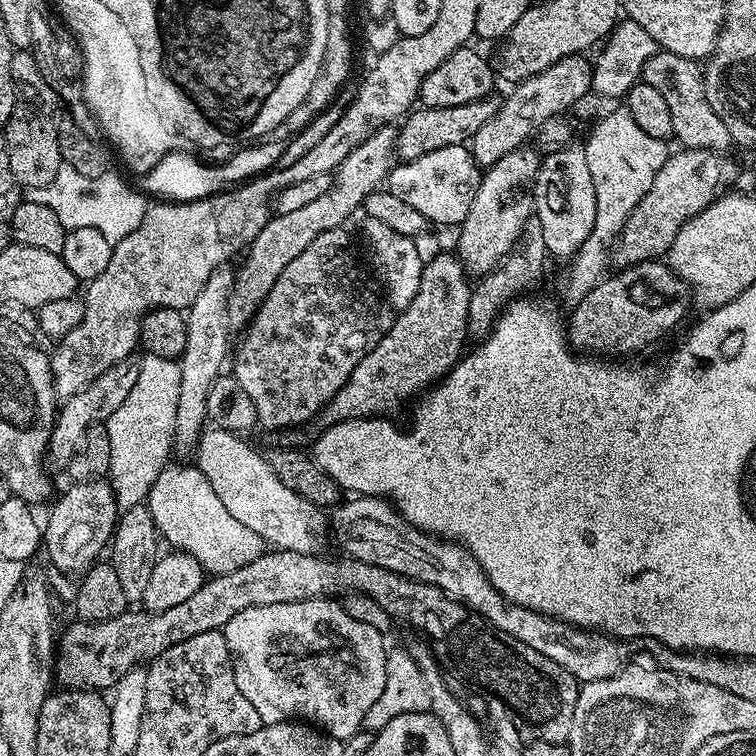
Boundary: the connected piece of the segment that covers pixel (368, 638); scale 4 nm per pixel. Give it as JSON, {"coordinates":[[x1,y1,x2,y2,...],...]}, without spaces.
{"coordinates":[[321,598,318,600,278,602,274,606,250,606,250,610,242,610,242,614,234,614,234,618,230,618,230,622,226,622,222,631,226,638,228,655,232,658,234,682,238,682,238,690,242,690,246,702,250,702,250,706,254,706,254,710,258,710,261,725,283,724,299,718,301,721,319,728,321,732,327,732,335,740,348,742,351,741,350,738,356,731,361,731,364,728,366,710,370,710,370,706,374,706,374,702,378,702,379,696,382,695,382,689,386,686,386,658,389,649,384,648,385,633,374,629,373,626,366,625,364,622,358,622,355,618,350,618,343,603,337,602,335,599]]}

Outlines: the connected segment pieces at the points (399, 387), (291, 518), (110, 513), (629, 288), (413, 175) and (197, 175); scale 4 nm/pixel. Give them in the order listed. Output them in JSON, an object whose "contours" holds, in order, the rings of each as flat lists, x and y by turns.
{"contours":[[[441,251,439,256,425,263,418,294,414,294,410,306,395,313,382,342,364,353,362,362,354,366,342,390,325,404,318,417,321,429,343,420,387,417,392,414,388,412,402,407,411,396,419,397,443,380,465,355,464,343,470,340,467,322,473,285,459,255,449,252]],[[208,426,194,451,195,467,208,479,210,486,214,486,222,506,230,510,230,518,238,518,242,526,254,530,254,534,258,534,273,549,323,553,324,539,330,536,330,520,325,509,290,490,290,486,286,486,278,474,270,470,267,457,261,453,259,456,244,439,243,435,225,428]],[[107,479,81,480,69,485,61,496,59,493,55,497,48,521,43,521,42,544,46,552,48,548,48,556,58,571,80,574,97,563,101,559,100,551,109,547,118,513,112,485]],[[659,259,643,260,640,264,633,264,620,270,617,276,609,275,607,278,600,281,599,284,594,286,594,290,590,290,590,294,586,294,586,298,582,298,582,302,578,302,578,306,571,309,570,315,566,320,566,335,568,337,568,343,577,353,591,354,596,358,632,358,635,352,643,350,647,344,656,344,684,315,688,312,688,304,690,305,690,289,687,284,684,283,682,278,678,278,678,274,674,274,667,263,661,262]],[[465,145,442,146,442,150,430,150,430,154,422,154,422,158,397,163,388,173,386,188,402,198,402,202,414,206,425,221,458,226,466,218,470,202,474,202,481,175,480,165]],[[272,138,247,145,217,164,203,162,193,153,172,152,149,167,143,191,170,202,184,203,187,200,201,200,203,197,212,196,221,191,220,182,240,184,273,169,280,162,278,160,283,156,286,148,288,146,285,141]]]}

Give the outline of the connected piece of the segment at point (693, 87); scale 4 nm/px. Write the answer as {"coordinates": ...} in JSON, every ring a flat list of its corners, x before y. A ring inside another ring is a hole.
{"coordinates":[[661,49,643,61,640,76,643,83,661,91,662,98,669,103,670,118,673,119,672,136,679,141,681,147,724,152,733,145,732,135,723,125,722,118,714,114,713,107,710,106,703,69,697,61]]}

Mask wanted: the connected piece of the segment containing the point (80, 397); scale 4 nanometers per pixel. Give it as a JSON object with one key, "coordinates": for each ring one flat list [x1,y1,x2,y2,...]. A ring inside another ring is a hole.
{"coordinates":[[135,359,123,360,120,364,116,364,106,370,105,373,98,375,98,378,94,378,84,389,80,389,74,395,67,397,65,404,68,405,65,408,63,405,59,409,56,423,50,433,51,459,53,456,60,463,60,466,67,465,84,440,84,435,89,426,107,422,110,414,114,414,114,410,118,410,118,406,122,406,122,402,126,402,130,390,134,390,134,382,138,379,139,369,140,365]]}

